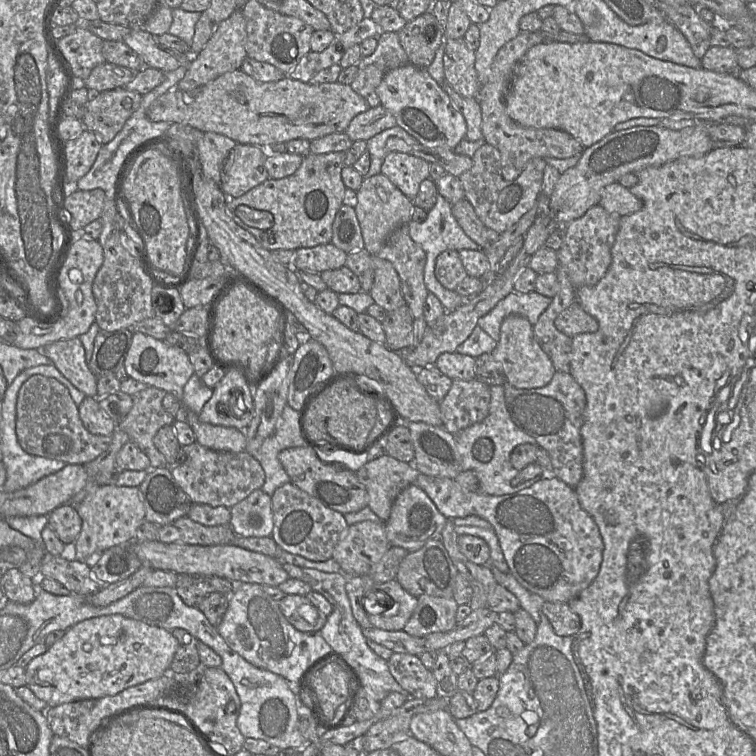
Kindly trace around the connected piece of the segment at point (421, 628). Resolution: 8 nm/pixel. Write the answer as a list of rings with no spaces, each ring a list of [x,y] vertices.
[[[421,595],[414,613],[406,623],[404,631],[414,637],[431,633],[448,632],[455,628],[458,604],[454,597]]]

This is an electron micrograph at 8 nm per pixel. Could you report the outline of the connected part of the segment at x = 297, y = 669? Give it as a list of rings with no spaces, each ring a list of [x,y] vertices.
[[[243,583],[229,596],[229,606],[217,631],[227,645],[255,667],[268,670],[282,676],[289,684],[301,681],[311,665],[324,653],[332,650],[319,632],[305,633],[293,627],[280,611],[278,601],[270,598],[262,586],[254,583]]]

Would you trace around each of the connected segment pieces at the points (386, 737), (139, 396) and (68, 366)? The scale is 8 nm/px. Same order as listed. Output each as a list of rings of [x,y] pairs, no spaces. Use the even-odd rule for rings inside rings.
[[[409,698],[388,718],[373,724],[365,734],[367,751],[391,748],[396,742],[406,739],[410,734],[410,722],[418,713],[448,709],[449,698],[432,699]]]
[[[150,386],[135,394],[130,412],[117,426],[146,454],[151,469],[169,467],[165,457],[156,449],[153,442],[160,428],[172,426],[176,420],[163,408],[162,400],[166,393]]]
[[[78,337],[52,342],[37,349],[38,352],[52,361],[52,364],[67,378],[73,386],[86,396],[97,397],[98,378],[91,372],[85,360],[85,349]]]

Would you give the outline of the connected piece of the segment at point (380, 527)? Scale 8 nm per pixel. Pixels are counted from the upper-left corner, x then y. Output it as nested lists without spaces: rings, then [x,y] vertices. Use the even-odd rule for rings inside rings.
[[[366,520],[348,526],[334,548],[332,559],[337,561],[345,576],[363,577],[368,574],[371,567],[383,557],[390,547],[384,523]]]

